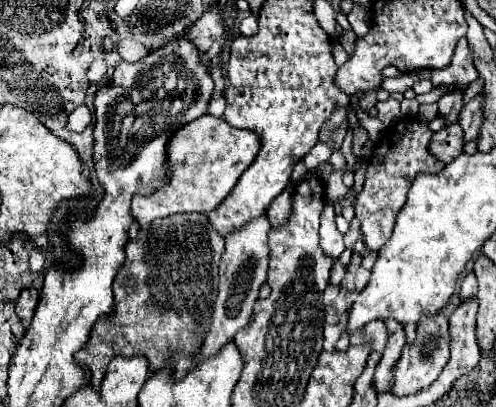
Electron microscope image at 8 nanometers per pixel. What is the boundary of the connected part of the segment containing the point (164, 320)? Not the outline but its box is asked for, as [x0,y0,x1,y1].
[75,214,223,390]

